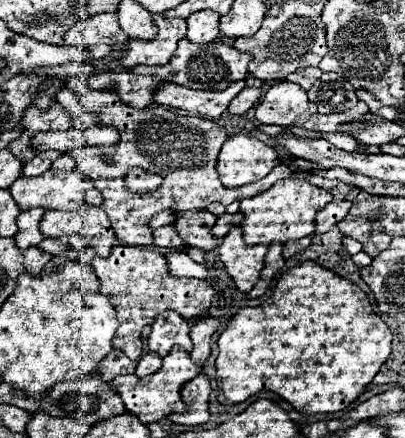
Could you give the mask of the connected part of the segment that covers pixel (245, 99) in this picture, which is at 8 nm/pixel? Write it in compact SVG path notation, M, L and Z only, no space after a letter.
M245 88L237 94L237 98L233 98L233 102L229 104L229 112L231 114L245 114L259 102L259 98L261 98L259 88Z

